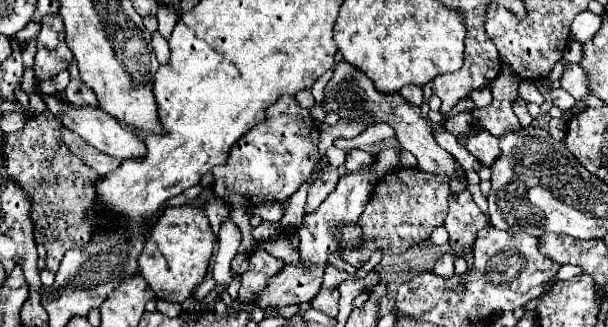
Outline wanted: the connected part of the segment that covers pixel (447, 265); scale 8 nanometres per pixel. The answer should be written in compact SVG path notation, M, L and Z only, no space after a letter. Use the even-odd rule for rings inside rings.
M453 252L443 254L443 256L435 262L433 272L435 272L435 274L439 274L439 276L443 276L443 278L451 276L451 274L455 272L455 268L453 268L453 260L455 260L455 254L453 254Z

